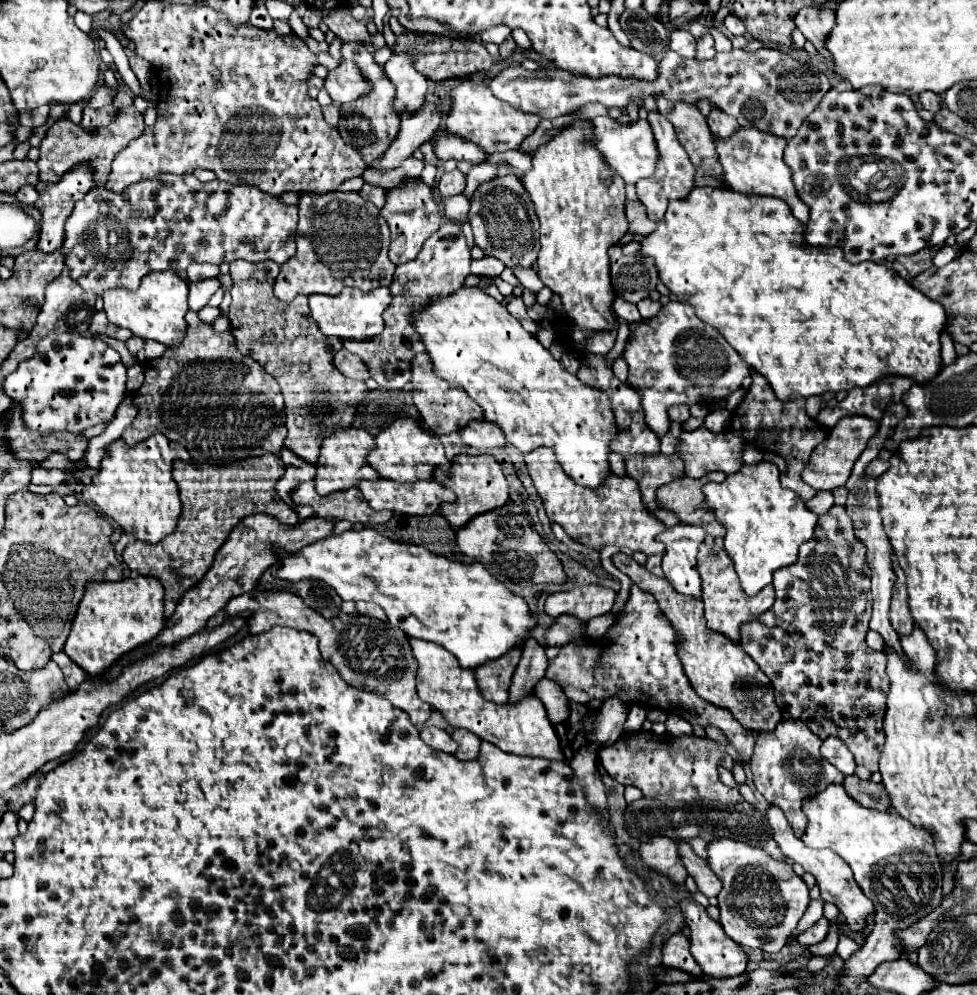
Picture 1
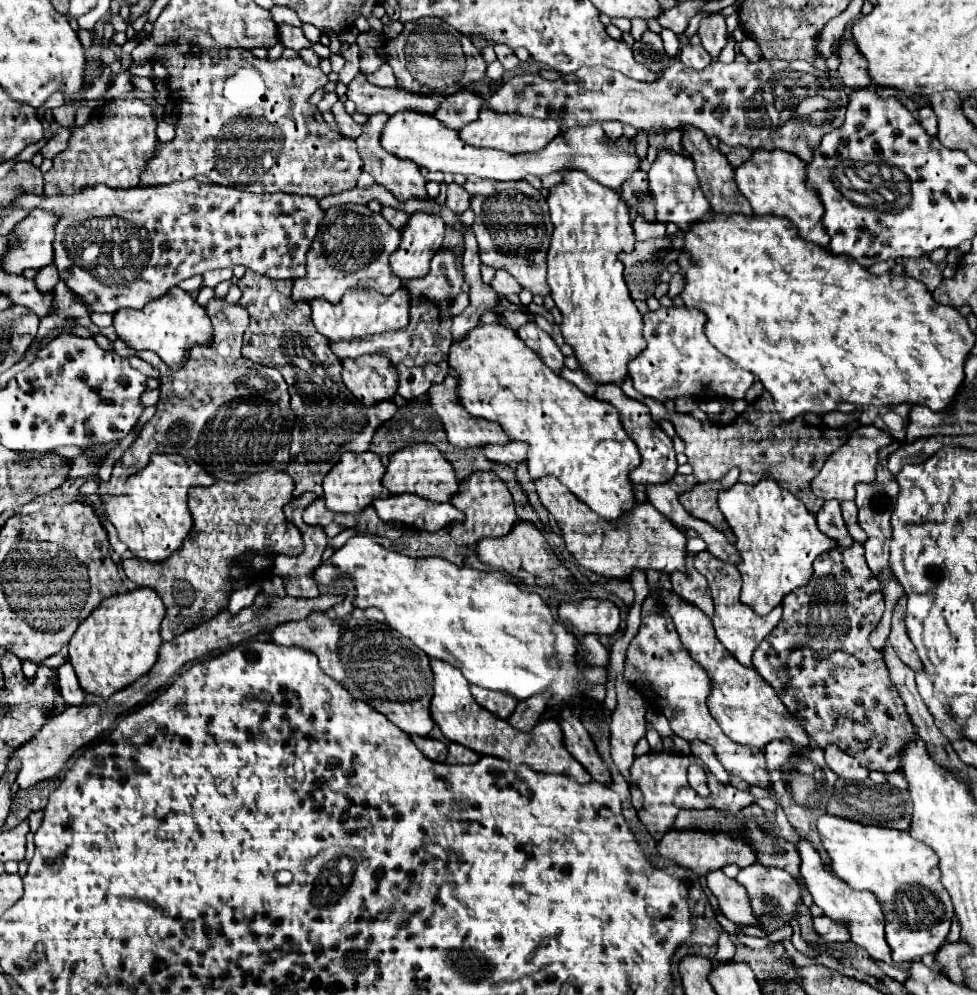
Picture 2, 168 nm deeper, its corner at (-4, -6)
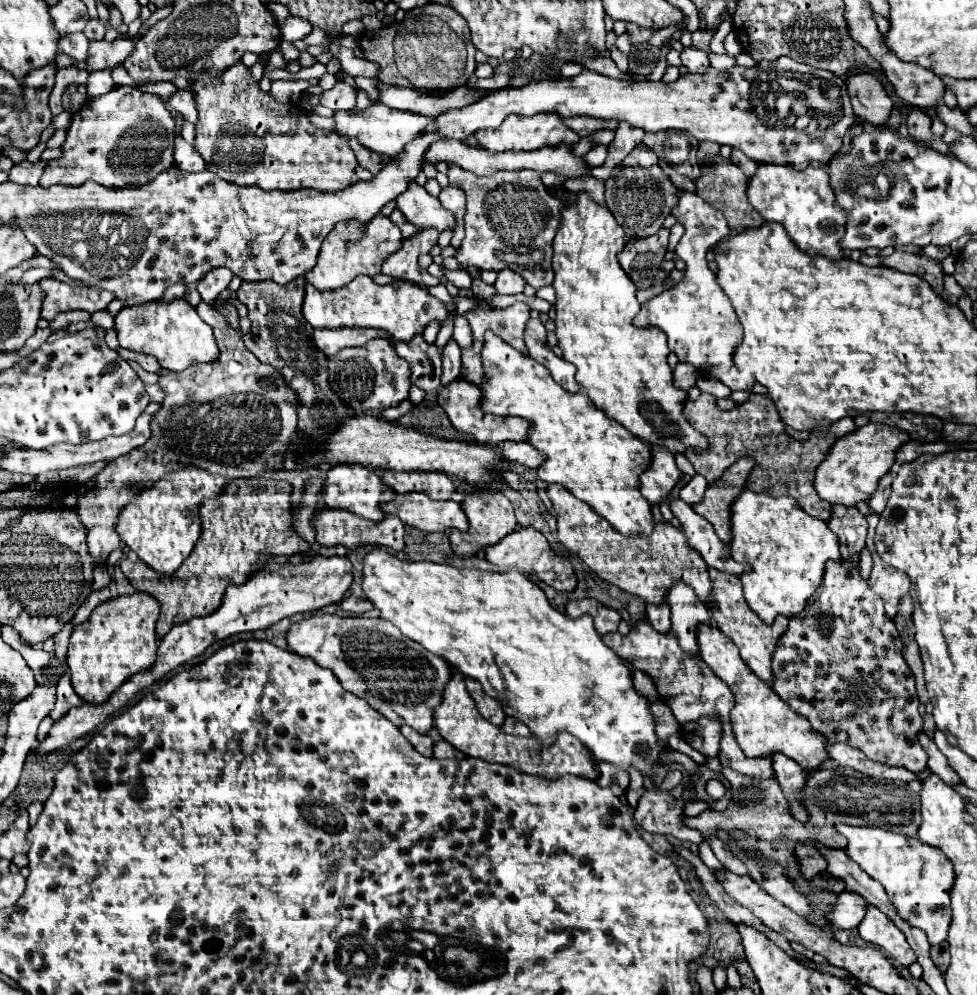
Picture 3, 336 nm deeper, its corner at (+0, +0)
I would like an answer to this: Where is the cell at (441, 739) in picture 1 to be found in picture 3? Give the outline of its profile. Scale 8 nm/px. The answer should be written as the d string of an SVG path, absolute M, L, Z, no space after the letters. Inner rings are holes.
M402 725L400 731L402 731L402 735L412 743L412 747L414 747L420 755L432 757L432 739L430 739L428 735L420 735L418 731L410 729L408 725Z

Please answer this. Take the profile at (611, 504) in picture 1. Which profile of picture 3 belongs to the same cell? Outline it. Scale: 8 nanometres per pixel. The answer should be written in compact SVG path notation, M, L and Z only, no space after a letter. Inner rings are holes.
M548 485L548 497L556 509L560 543L568 551L576 553L600 579L636 595L642 603L648 605L664 603L674 581L684 581L694 589L698 599L708 609L714 609L708 565L694 549L686 545L686 535L682 529L676 529L670 523L656 523L652 535L648 537L624 537L616 533L608 523L601 523L601 517L588 504L578 501L560 485Z

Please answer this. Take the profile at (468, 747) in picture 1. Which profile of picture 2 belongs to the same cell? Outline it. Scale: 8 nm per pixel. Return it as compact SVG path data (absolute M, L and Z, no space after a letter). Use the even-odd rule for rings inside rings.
M448 743L448 759L446 763L476 763L480 755L476 751L470 751L468 747L462 747L460 743Z

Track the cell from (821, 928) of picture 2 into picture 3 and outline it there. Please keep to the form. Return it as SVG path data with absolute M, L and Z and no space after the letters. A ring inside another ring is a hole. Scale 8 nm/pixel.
M842 891L838 895L838 903L830 907L828 919L838 929L854 929L860 925L864 913L866 913L866 899L852 891Z

